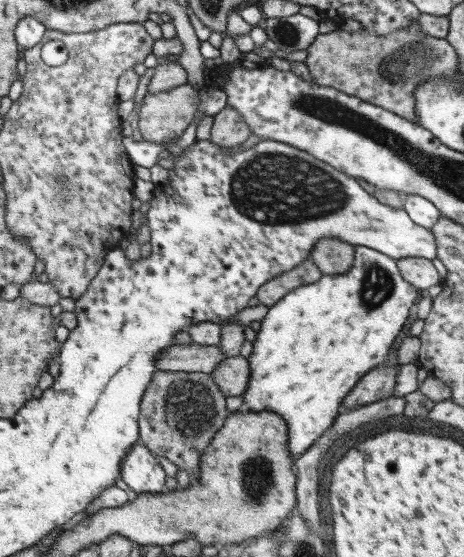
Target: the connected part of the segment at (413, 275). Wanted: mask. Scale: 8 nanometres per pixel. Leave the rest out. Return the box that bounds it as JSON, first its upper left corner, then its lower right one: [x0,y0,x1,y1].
[397,257,440,294]

